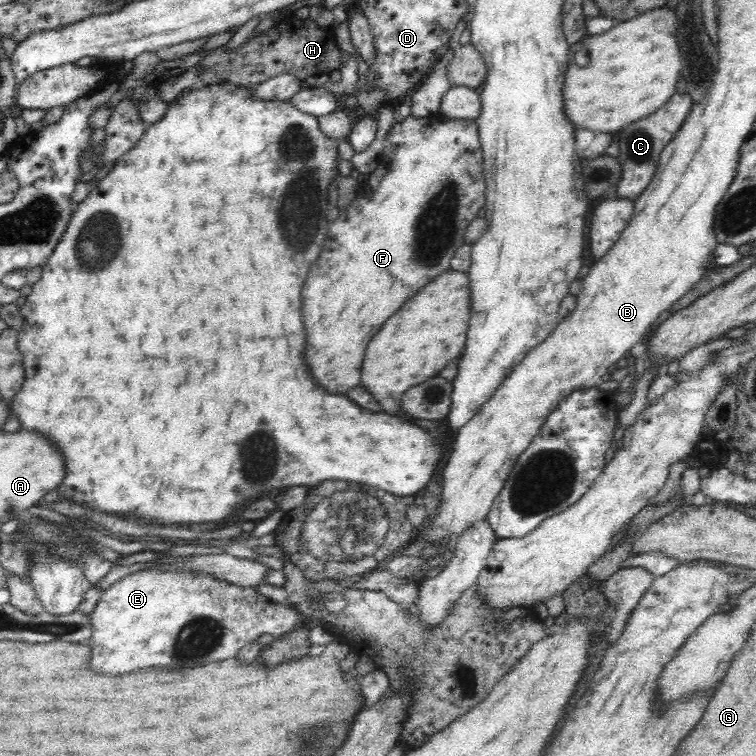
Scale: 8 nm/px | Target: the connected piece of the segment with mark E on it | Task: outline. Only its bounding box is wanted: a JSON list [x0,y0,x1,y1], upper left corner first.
[88,571,303,676]

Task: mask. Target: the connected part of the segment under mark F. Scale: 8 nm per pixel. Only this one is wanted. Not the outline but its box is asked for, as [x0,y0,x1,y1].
[302,113,485,394]

